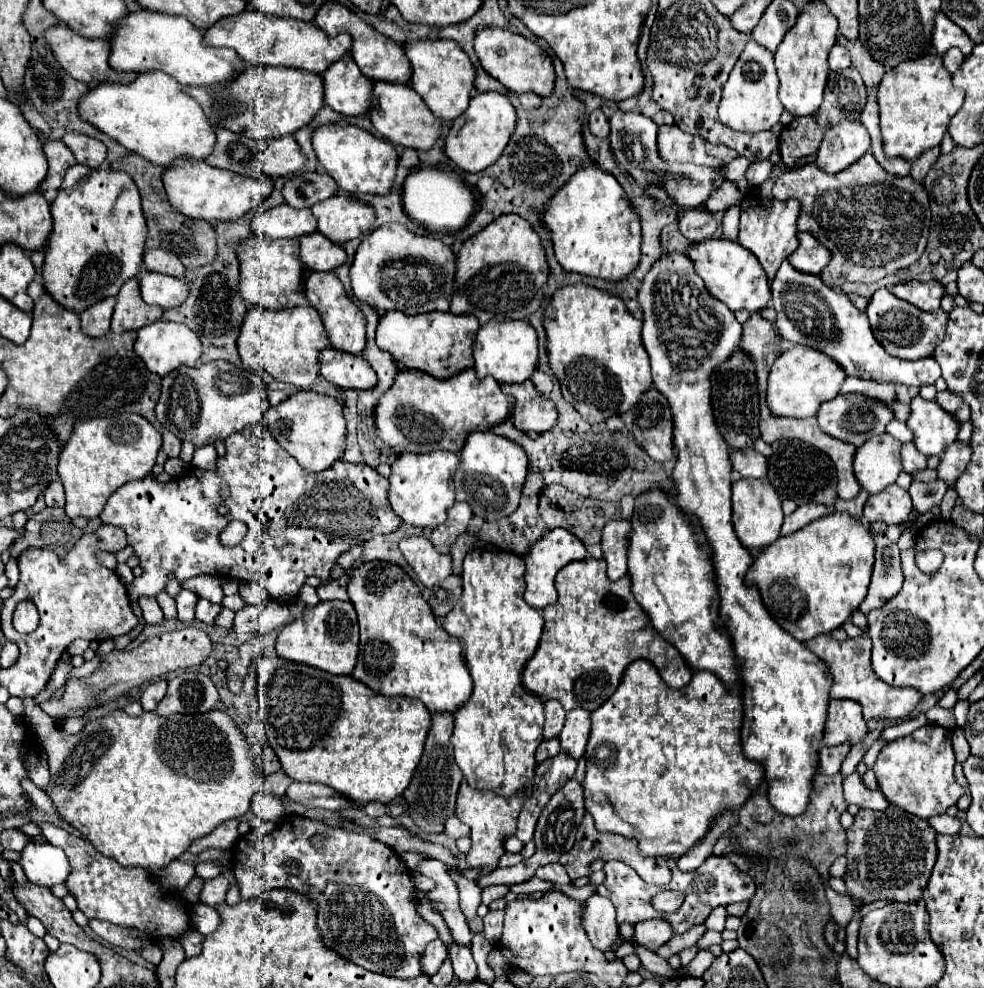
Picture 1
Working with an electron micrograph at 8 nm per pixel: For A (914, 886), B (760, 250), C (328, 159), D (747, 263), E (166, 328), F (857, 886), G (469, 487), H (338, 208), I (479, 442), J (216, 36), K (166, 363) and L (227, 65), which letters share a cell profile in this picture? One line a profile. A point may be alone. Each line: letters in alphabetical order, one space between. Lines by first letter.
A F
B
C
D
E K
G I
H
J
L

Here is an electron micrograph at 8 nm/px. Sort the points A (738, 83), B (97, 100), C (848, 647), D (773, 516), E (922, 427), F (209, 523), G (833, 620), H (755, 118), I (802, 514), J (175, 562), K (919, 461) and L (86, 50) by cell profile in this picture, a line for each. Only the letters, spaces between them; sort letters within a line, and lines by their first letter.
A H
B
C
D
E
F J
G
I
K
L

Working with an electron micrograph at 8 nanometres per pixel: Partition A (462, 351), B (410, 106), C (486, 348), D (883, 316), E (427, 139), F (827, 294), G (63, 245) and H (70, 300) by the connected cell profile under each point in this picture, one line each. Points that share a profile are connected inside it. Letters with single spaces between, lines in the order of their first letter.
A
B E
C
D
F
G H

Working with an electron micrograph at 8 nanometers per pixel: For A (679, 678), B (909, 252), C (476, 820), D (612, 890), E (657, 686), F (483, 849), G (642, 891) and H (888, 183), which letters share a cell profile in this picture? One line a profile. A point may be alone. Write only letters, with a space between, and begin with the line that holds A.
A
B H
C F
D G
E

